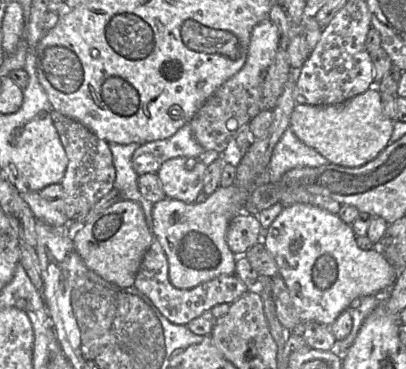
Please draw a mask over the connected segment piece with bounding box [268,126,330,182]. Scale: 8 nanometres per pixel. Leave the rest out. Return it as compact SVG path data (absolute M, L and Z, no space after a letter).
M289 126L274 147L268 165L270 182L278 181L285 172L295 167L318 167L328 163L318 151L303 143Z

